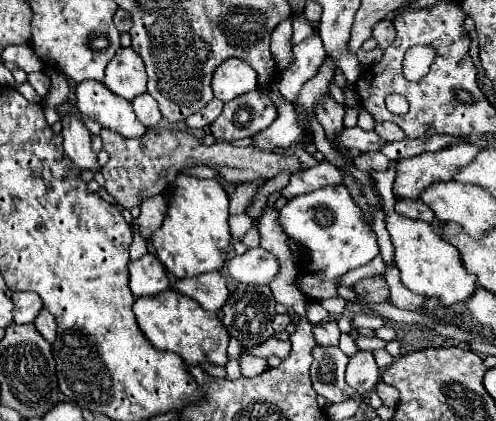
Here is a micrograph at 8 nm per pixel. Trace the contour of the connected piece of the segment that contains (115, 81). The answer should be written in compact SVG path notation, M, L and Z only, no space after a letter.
M120 47L114 55L114 59L106 67L106 77L104 85L124 97L124 99L134 99L136 95L146 93L146 71L140 55L132 51L132 47Z

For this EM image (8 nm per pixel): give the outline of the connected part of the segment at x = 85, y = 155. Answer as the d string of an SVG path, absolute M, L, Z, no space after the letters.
M70 115L62 119L62 137L64 137L64 151L78 169L92 173L102 171L96 153L90 147L90 131L84 127L80 117Z

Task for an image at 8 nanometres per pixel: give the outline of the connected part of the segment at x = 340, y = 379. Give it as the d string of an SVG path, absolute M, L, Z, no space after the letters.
M316 345L312 349L312 367L310 367L310 379L312 387L318 395L326 397L330 403L346 401L354 395L352 387L344 381L344 371L348 365L348 355L340 351L340 347L320 347Z

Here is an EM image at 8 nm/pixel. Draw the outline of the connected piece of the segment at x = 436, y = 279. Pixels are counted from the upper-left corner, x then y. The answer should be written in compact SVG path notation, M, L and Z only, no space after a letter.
M390 161L386 171L368 171L376 179L376 189L380 191L384 199L384 211L386 211L386 227L392 237L394 245L394 261L400 269L402 283L420 295L438 297L444 305L454 305L460 301L466 301L474 289L476 289L476 277L468 273L460 263L460 253L456 253L456 247L452 247L448 241L444 241L440 235L434 233L430 223L426 221L414 221L408 217L402 217L392 207L392 183L396 175L396 161Z

